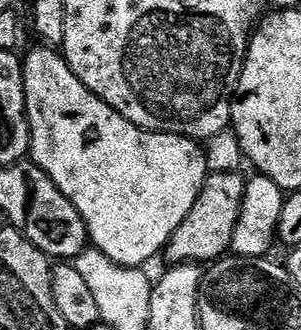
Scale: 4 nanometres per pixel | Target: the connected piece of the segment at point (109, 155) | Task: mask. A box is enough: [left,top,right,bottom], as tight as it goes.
[23,46,210,268]

